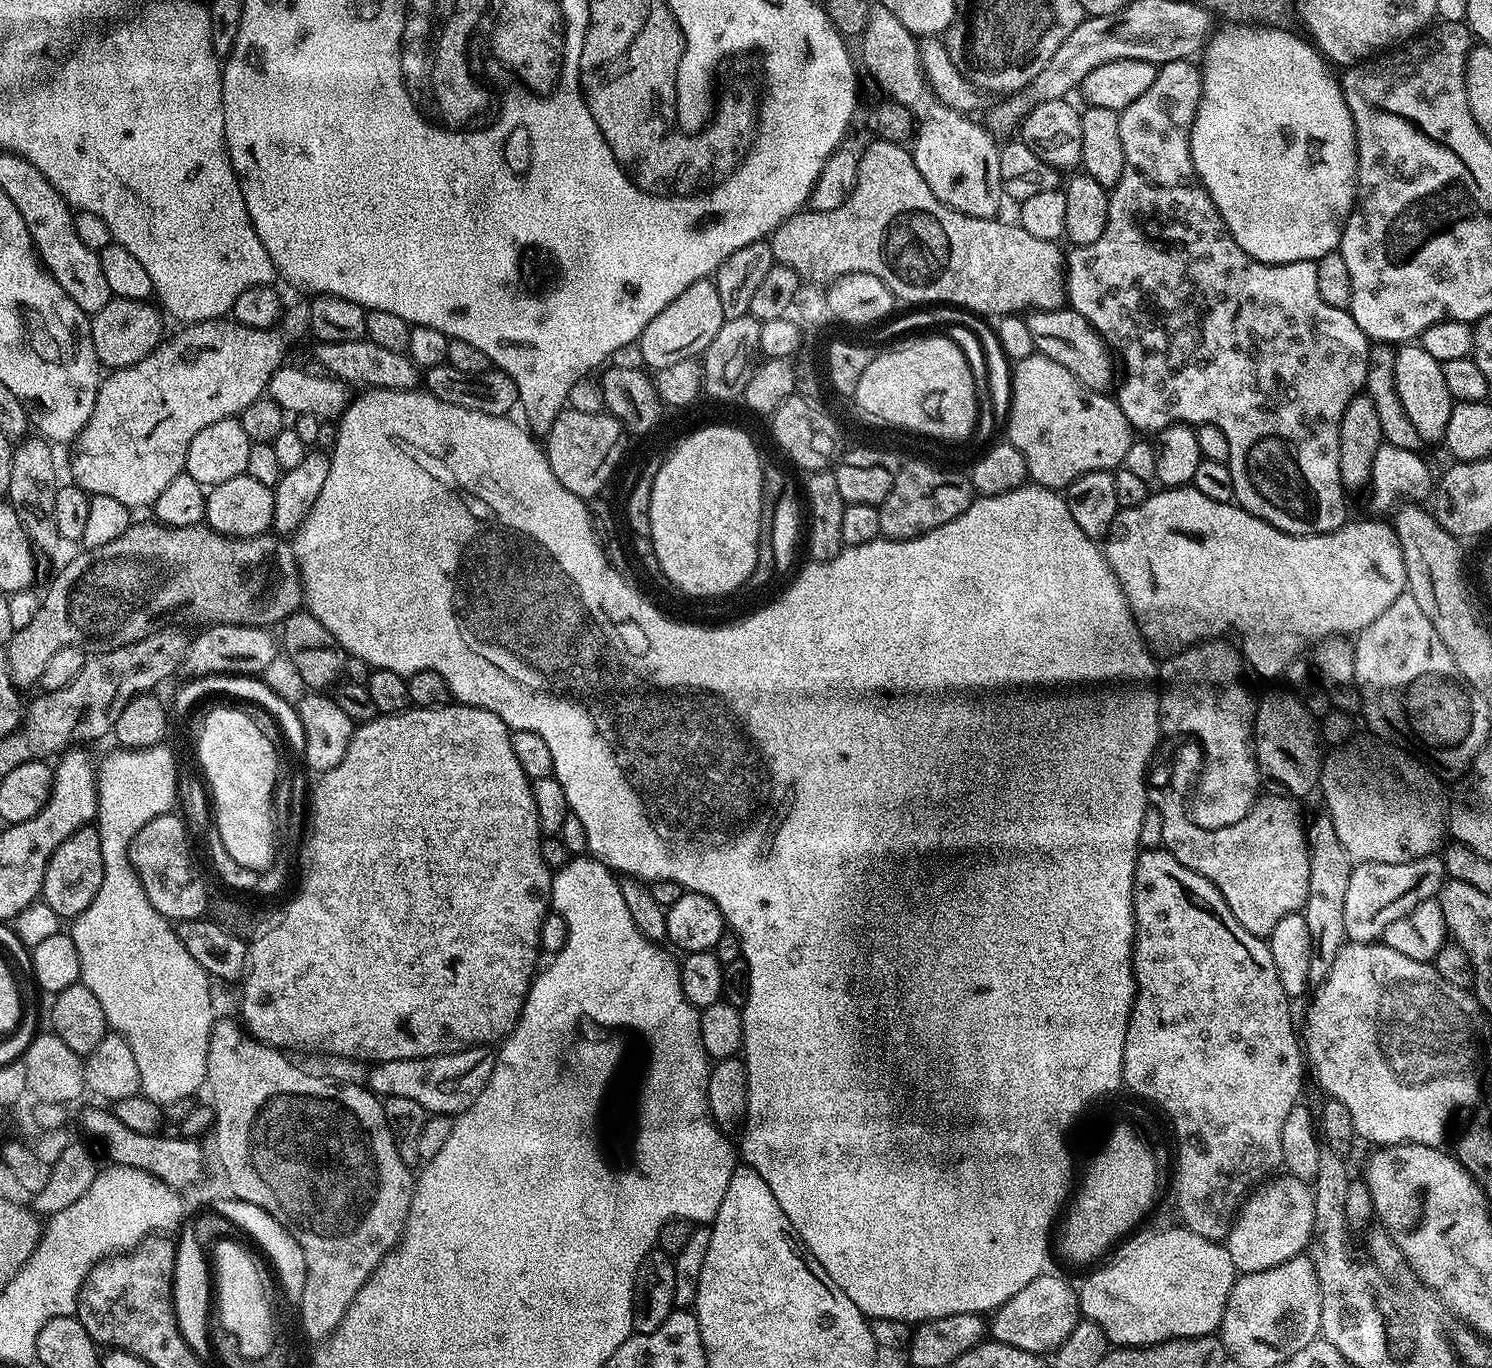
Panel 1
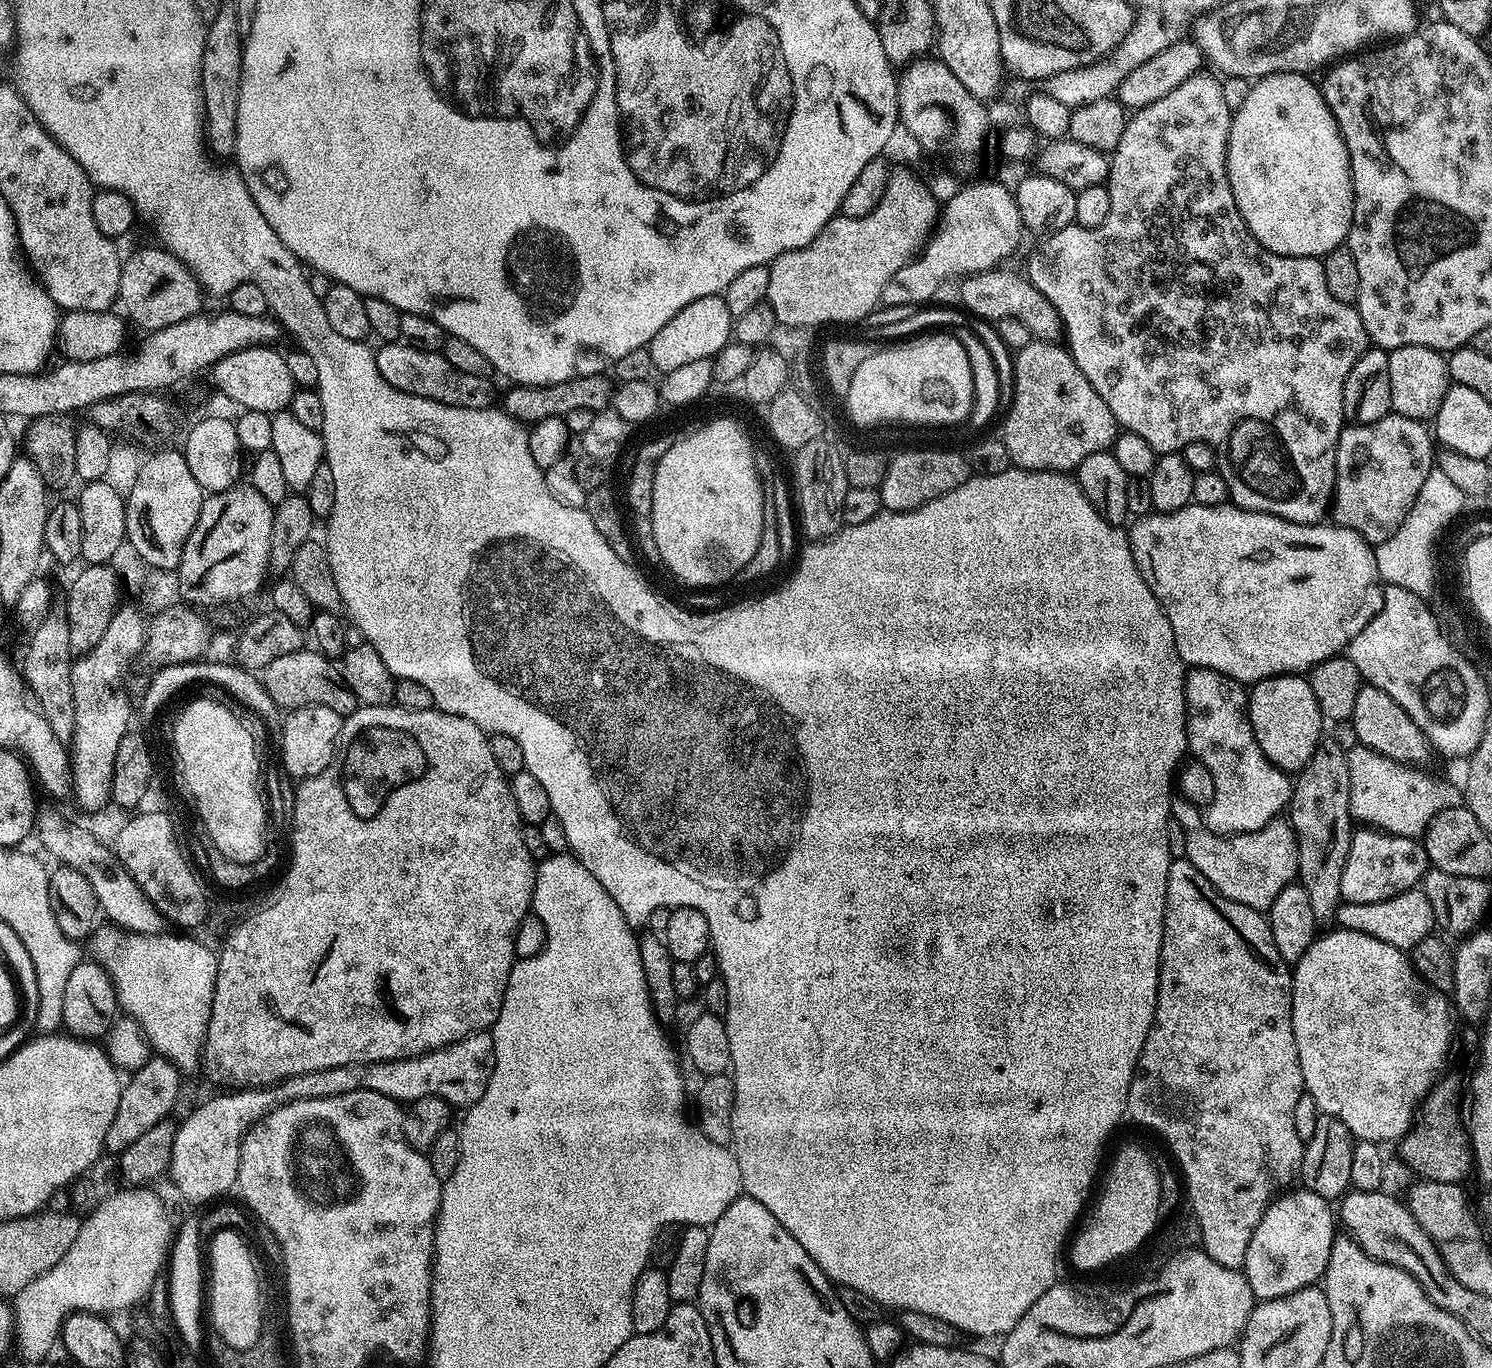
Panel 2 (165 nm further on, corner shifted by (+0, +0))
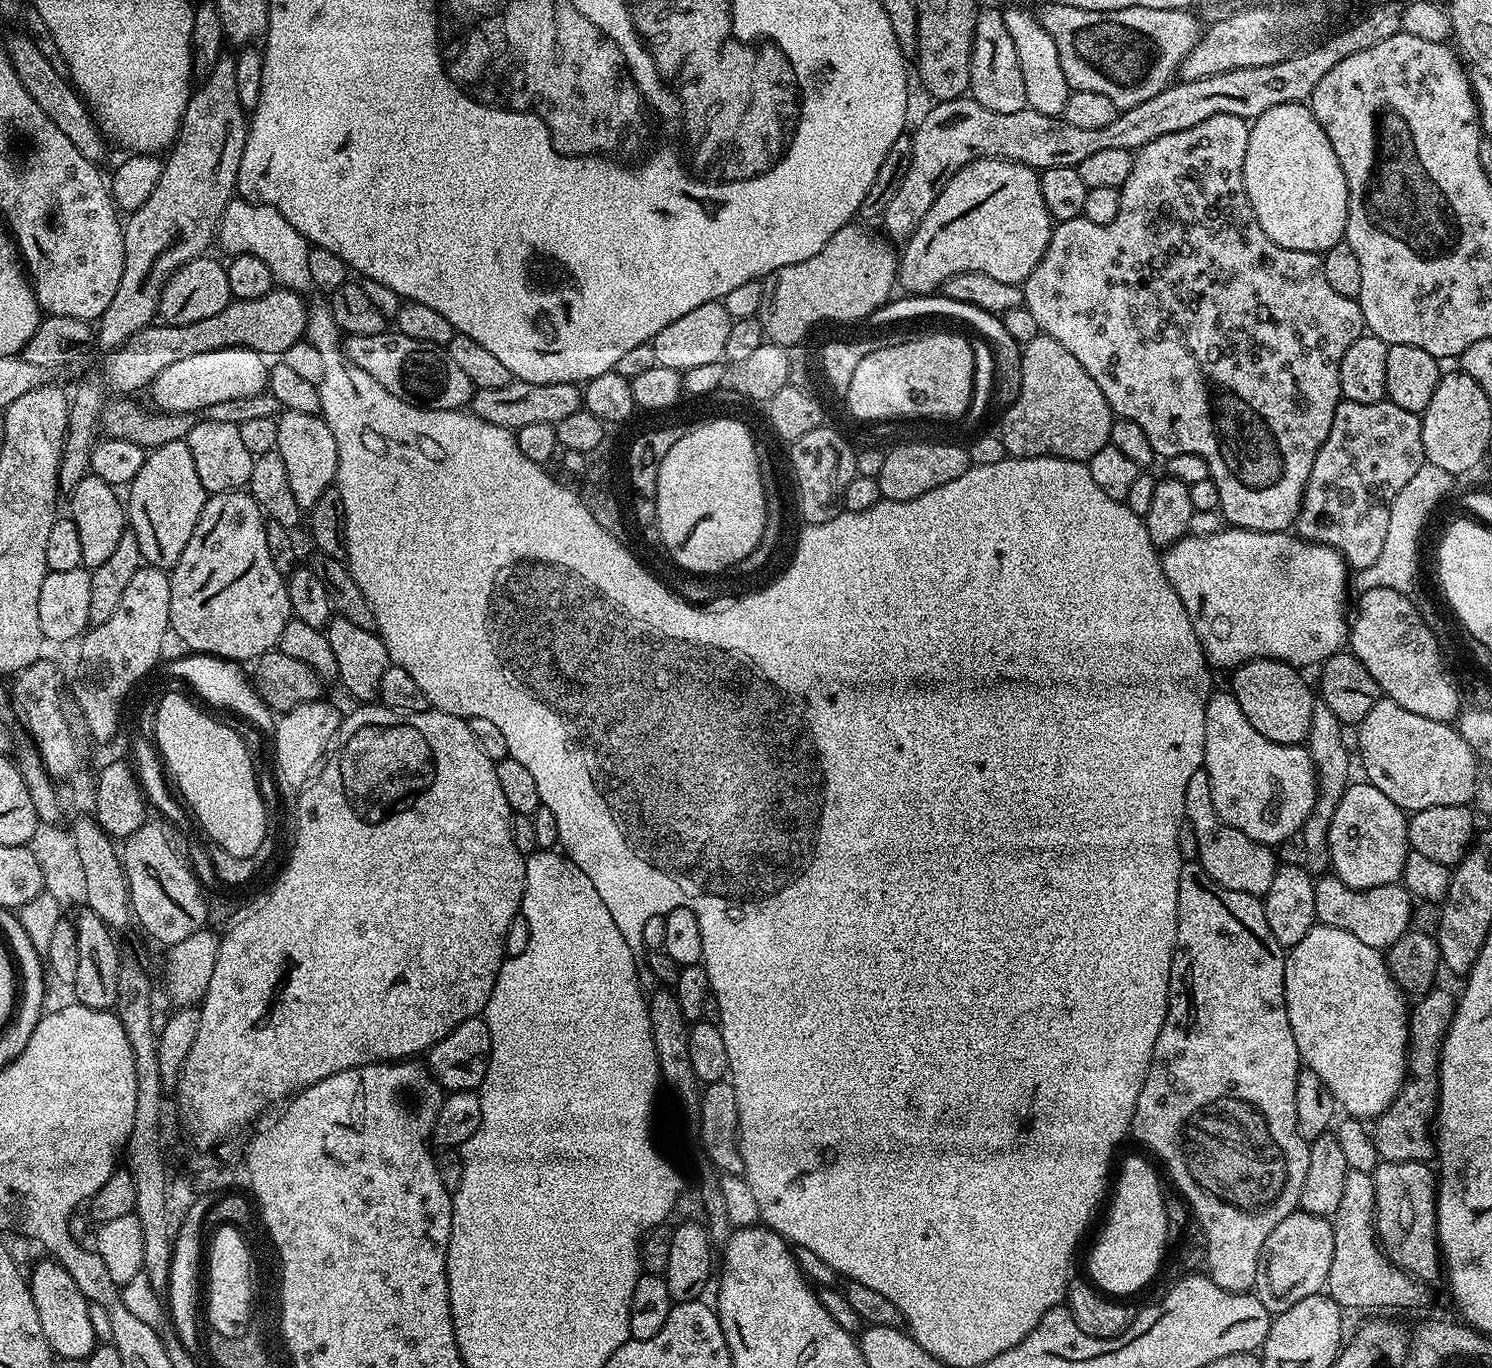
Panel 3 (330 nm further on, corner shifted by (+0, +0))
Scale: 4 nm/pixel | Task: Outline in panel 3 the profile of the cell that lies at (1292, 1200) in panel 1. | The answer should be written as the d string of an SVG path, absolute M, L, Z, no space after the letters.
M1297 1210L1282 1218L1282 1222L1278 1222L1274 1230L1270 1230L1270 1238L1262 1242L1262 1253L1260 1268L1256 1271L1254 1294L1260 1299L1262 1306L1266 1306L1268 1312L1279 1314L1290 1310L1294 1302L1302 1302L1302 1298L1310 1298L1325 1291L1330 1274L1330 1262L1334 1258L1334 1230L1325 1217Z

